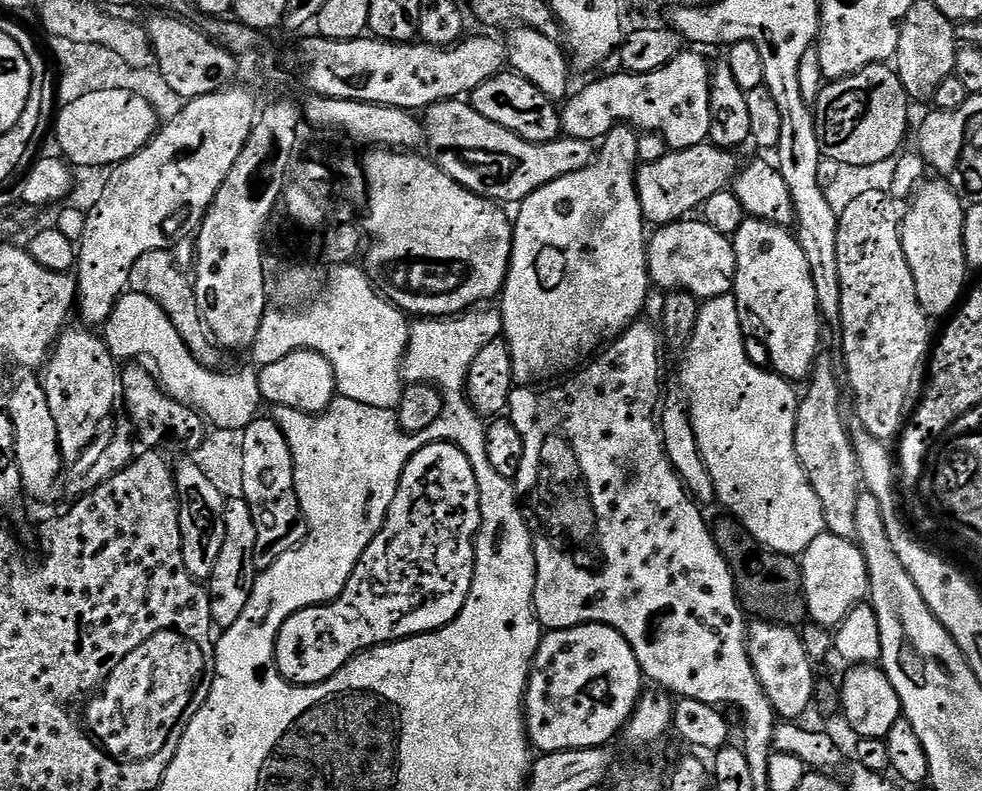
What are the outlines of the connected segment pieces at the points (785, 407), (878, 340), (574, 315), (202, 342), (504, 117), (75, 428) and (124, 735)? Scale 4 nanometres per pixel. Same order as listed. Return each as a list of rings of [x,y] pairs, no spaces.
[[[735,295],[703,301],[694,334],[683,349],[680,380],[690,405],[700,457],[714,482],[717,501],[732,511],[729,513],[763,548],[799,558],[810,542],[826,531],[826,518],[822,514],[822,502],[818,502],[818,494],[814,494],[814,486],[810,486],[810,478],[806,478],[806,470],[802,470],[794,450],[798,392],[783,376],[771,370],[763,372],[748,357],[744,343],[746,337],[738,318]]]
[[[871,190],[871,192],[866,194],[861,194],[854,202],[851,202],[850,206],[847,207],[846,212],[839,215],[840,225],[838,226],[838,278],[840,279],[840,289],[842,290],[842,310],[841,310],[841,318],[839,322],[839,327],[841,329],[844,328],[844,364],[848,367],[848,382],[846,378],[846,384],[852,387],[852,396],[856,399],[856,420],[858,424],[866,429],[869,434],[873,435],[874,438],[881,440],[883,442],[891,442],[895,441],[897,437],[899,437],[907,419],[912,415],[916,410],[916,405],[920,402],[920,397],[924,394],[924,385],[926,383],[926,369],[930,364],[930,349],[934,344],[934,332],[932,336],[932,332],[928,329],[928,323],[930,323],[930,317],[927,312],[925,312],[924,307],[922,306],[922,302],[918,302],[918,290],[914,286],[914,274],[910,270],[910,266],[906,262],[906,254],[902,250],[902,238],[900,237],[900,225],[902,223],[902,208],[898,203],[897,199],[891,195],[890,192],[879,192],[878,190]]]
[[[617,125],[603,138],[591,164],[534,190],[518,205],[520,213],[514,216],[512,231],[512,264],[498,304],[503,318],[502,334],[511,351],[512,381],[517,387],[548,382],[542,380],[577,369],[645,311],[650,295],[650,236],[647,231],[644,233],[646,221],[636,188],[639,141],[636,128]]]
[[[191,243],[180,244],[175,248],[166,247],[158,250],[150,250],[150,254],[142,254],[138,262],[134,262],[134,270],[130,270],[129,289],[133,292],[141,292],[150,298],[154,298],[165,314],[171,319],[174,328],[180,334],[182,340],[191,350],[191,354],[197,358],[202,366],[209,369],[217,369],[223,353],[216,347],[211,333],[203,322],[196,297],[196,274],[194,271],[194,248]]]
[[[514,70],[502,71],[494,78],[482,82],[482,86],[471,93],[470,103],[478,110],[478,114],[482,114],[482,118],[490,118],[490,122],[498,122],[498,126],[506,126],[506,130],[535,144],[561,139],[561,109],[557,101],[542,94],[534,82]]]
[[[74,324],[65,327],[44,366],[42,383],[46,390],[46,398],[53,415],[54,426],[58,429],[61,459],[68,465],[76,463],[84,450],[97,436],[102,422],[111,414],[120,392],[120,372],[117,359],[108,347],[107,341],[98,338],[91,329]]]
[[[159,632],[146,638],[138,650],[126,654],[126,658],[114,666],[103,688],[87,701],[89,704],[84,716],[82,712],[83,723],[97,745],[123,763],[133,764],[154,758],[154,754],[173,754],[178,750],[186,726],[204,705],[204,697],[212,688],[212,678],[210,658],[200,649],[197,641],[180,632]]]

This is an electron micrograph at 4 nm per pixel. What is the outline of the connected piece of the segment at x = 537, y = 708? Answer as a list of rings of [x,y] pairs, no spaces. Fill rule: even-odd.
[[[580,624],[577,628],[557,628],[549,631],[541,639],[540,649],[536,652],[535,660],[532,661],[532,672],[528,675],[528,692],[524,695],[524,719],[528,725],[528,738],[533,749],[546,753],[574,750],[575,748],[605,747],[609,742],[612,742],[608,740],[621,735],[624,725],[632,717],[632,711],[636,708],[636,703],[642,695],[640,684],[642,685],[642,673],[638,658],[634,658],[634,650],[626,642],[626,638],[622,638],[622,634],[618,634],[618,630],[605,624]]]

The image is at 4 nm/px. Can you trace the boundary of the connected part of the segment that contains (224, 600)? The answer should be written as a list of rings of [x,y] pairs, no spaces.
[[[243,498],[225,499],[224,521],[226,538],[222,544],[222,554],[218,556],[218,566],[214,566],[214,574],[210,578],[212,623],[220,630],[234,626],[234,622],[242,618],[242,610],[246,610],[246,602],[250,602],[250,594],[254,590],[254,582],[258,575],[254,562],[258,530],[254,526],[254,514],[250,514],[248,503]]]

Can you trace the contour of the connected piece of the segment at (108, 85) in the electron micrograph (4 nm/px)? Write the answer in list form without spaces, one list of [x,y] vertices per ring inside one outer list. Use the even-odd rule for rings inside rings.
[[[68,38],[49,39],[50,48],[56,54],[60,64],[62,80],[57,87],[57,99],[61,105],[71,100],[77,100],[82,94],[90,94],[97,90],[129,89],[138,96],[144,97],[156,110],[156,115],[163,121],[173,120],[181,112],[184,101],[171,89],[162,78],[160,72],[154,68],[135,69],[126,62],[120,54],[109,47],[97,46],[94,43],[73,42]]]

